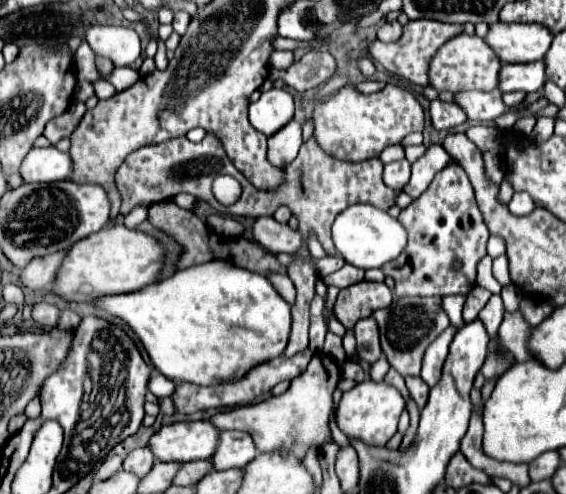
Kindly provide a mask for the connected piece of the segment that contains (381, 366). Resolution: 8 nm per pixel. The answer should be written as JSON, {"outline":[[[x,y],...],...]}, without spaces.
{"outline":[[[381,355],[379,361],[375,361],[375,363],[371,365],[371,369],[369,369],[369,377],[371,377],[373,381],[383,381],[383,377],[385,377],[387,371],[389,371],[389,363],[387,363],[387,359]]]}

